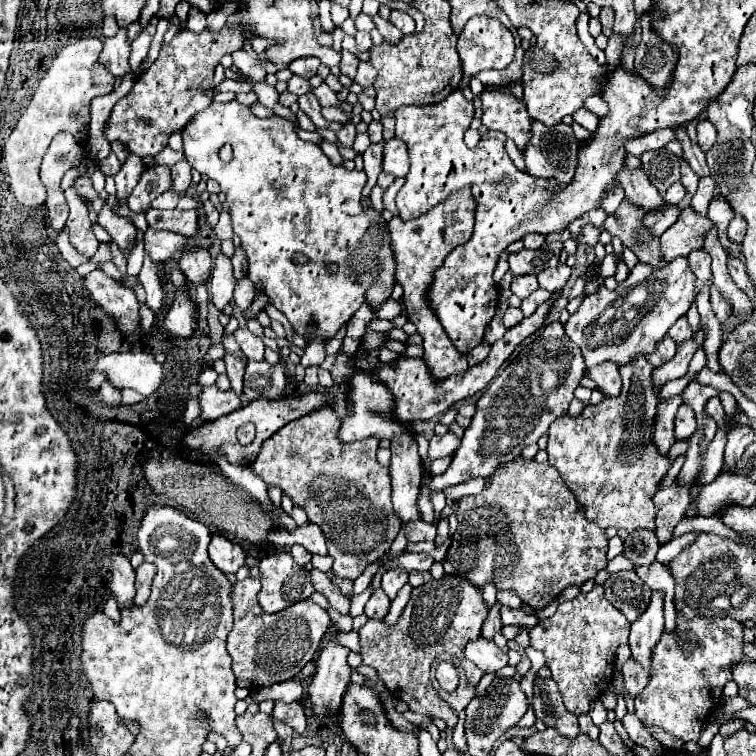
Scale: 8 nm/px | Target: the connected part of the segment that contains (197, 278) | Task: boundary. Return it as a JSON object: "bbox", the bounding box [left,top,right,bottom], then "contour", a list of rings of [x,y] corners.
{"bbox":[179,247,213,285],"contour":[[[187,247],[179,257],[179,269],[193,285],[205,283],[211,273],[211,267],[213,267],[213,261],[205,247]]]}

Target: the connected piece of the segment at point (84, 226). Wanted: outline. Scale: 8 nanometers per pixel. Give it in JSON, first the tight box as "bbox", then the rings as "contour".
{"bbox":[65,187,99,257],"contour":[[[73,187],[65,189],[67,205],[69,205],[69,219],[67,219],[67,231],[69,231],[69,241],[71,245],[83,253],[85,257],[93,257],[93,253],[99,247],[99,241],[95,239],[91,231],[91,221],[87,215],[87,205],[85,201],[77,195]]]}

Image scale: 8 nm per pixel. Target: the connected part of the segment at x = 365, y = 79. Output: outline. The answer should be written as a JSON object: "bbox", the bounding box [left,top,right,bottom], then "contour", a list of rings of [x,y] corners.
{"bbox":[355,61,375,89],"contour":[[[359,61],[359,69],[357,69],[357,75],[355,75],[355,81],[357,81],[363,89],[373,85],[373,81],[375,81],[375,69],[371,67],[371,63]]]}

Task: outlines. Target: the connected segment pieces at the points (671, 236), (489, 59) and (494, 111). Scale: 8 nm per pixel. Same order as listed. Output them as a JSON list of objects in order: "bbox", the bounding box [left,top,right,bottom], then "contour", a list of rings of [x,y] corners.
[{"bbox":[661,207,711,259],"contour":[[[691,207],[683,209],[675,225],[671,225],[661,237],[661,255],[663,259],[675,259],[675,257],[687,257],[691,249],[703,247],[703,231],[711,221],[703,215],[697,215]]]},{"bbox":[457,15,515,78],"contour":[[[477,15],[467,21],[465,29],[458,36],[457,51],[461,60],[463,77],[471,78],[483,70],[501,70],[507,67],[513,59],[515,43],[513,43],[511,31],[503,27],[497,19],[487,15]]]},{"bbox":[479,87,531,151],"contour":[[[485,87],[479,99],[483,109],[481,123],[487,129],[505,133],[509,139],[515,141],[517,149],[523,151],[529,141],[529,125],[531,125],[531,117],[527,115],[525,103],[499,87],[495,89]]]}]

